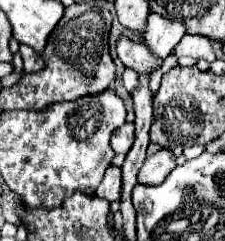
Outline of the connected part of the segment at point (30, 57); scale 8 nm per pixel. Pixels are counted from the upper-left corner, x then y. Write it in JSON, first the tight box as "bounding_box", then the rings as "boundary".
{"bounding_box":[19,45,43,73],"boundary":[[[21,45],[19,47],[19,53],[23,57],[23,67],[25,67],[25,73],[33,73],[33,71],[39,71],[43,67],[43,59],[39,53],[35,53],[31,47],[27,45]]]}

